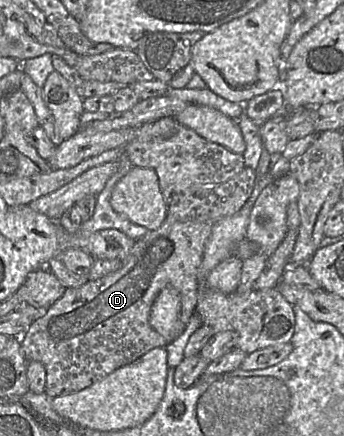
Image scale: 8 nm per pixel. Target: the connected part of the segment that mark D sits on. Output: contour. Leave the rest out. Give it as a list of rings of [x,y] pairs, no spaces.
[[[211,219],[186,222],[164,222],[157,229],[149,230],[135,240],[121,267],[97,280],[66,288],[46,313],[35,320],[20,337],[21,347],[28,363],[41,362],[46,370],[45,394],[56,396],[80,391],[102,379],[115,369],[144,355],[152,348],[166,346],[166,340],[149,323],[152,304],[165,287],[176,288],[181,296],[181,319],[187,326],[195,313],[200,287],[199,267],[204,246],[215,221]]]

